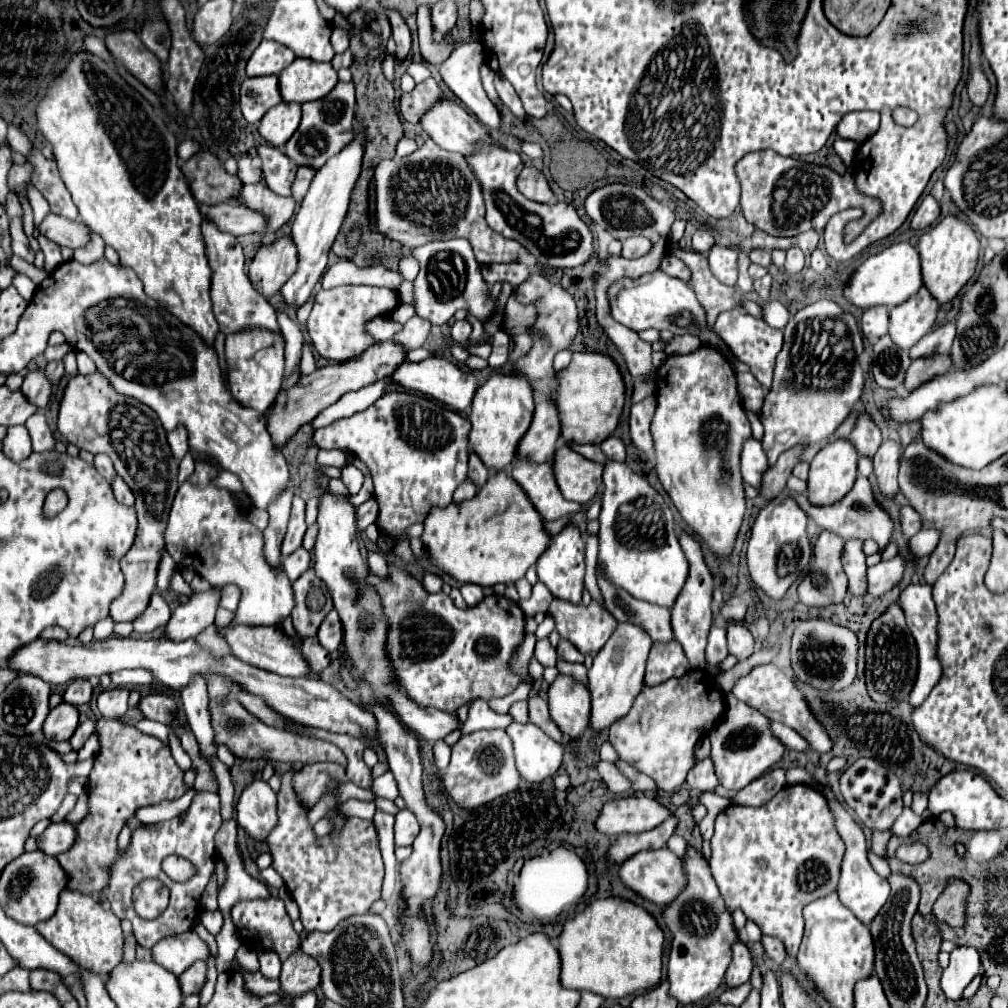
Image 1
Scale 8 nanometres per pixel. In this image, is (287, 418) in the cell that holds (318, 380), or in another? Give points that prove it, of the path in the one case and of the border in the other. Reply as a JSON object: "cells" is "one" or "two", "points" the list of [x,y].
{"cells":"one","points":[[306,402]]}

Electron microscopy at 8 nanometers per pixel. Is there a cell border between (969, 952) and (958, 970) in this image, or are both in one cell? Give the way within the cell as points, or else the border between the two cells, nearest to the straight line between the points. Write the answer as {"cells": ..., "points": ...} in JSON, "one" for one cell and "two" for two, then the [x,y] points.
{"cells":"one","points":[[968,963]]}

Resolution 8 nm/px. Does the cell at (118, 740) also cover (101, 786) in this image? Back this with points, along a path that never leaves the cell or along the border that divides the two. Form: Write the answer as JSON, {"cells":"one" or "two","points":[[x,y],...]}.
{"cells":"one","points":[[119,768]]}

